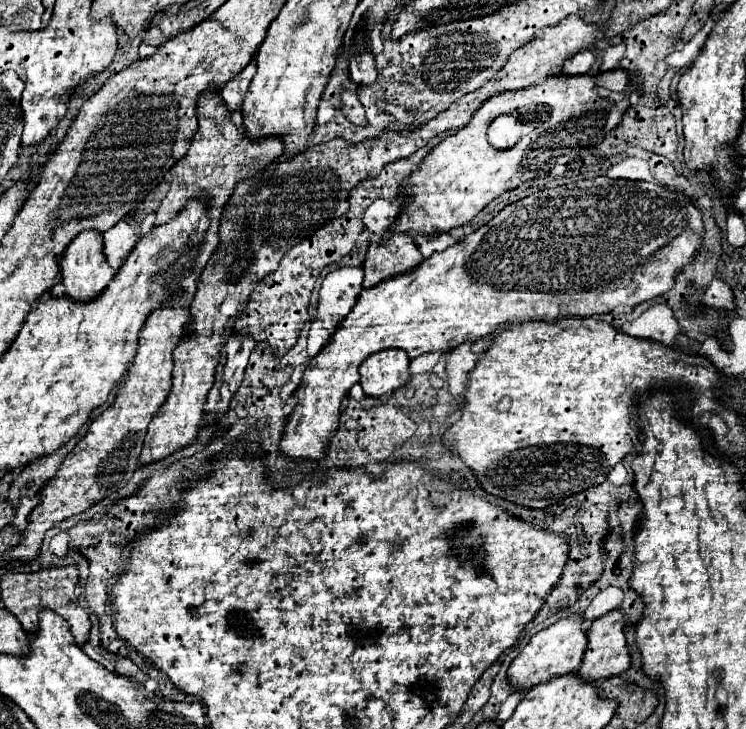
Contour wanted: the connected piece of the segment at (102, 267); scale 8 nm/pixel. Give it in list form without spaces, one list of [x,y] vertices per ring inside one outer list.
[[[85,229],[67,245],[61,257],[61,275],[63,275],[65,293],[77,301],[89,301],[109,285],[115,271],[103,253],[103,233],[101,231]]]

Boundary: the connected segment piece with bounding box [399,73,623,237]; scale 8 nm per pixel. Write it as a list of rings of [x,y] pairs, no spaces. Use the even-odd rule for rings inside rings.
[[[593,73],[555,75],[545,79],[541,85],[503,91],[489,97],[465,129],[459,129],[433,147],[419,169],[411,173],[403,189],[407,189],[407,193],[415,193],[415,201],[403,209],[403,217],[399,217],[399,231],[407,231],[413,237],[417,233],[435,235],[469,223],[493,201],[493,197],[511,187],[523,185],[525,181],[543,179],[553,165],[569,163],[585,149],[601,143],[623,117],[611,115],[613,109],[613,101],[597,95]],[[499,115],[513,115],[523,123],[533,123],[533,131],[525,137],[535,137],[535,141],[519,141],[505,151],[491,147],[487,141],[487,127]]]

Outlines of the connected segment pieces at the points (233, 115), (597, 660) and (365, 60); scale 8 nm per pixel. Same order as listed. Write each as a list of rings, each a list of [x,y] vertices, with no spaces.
[[[213,87],[205,89],[199,95],[199,107],[197,107],[197,119],[199,129],[193,135],[193,139],[187,143],[187,153],[175,163],[171,169],[171,183],[165,199],[161,201],[157,209],[157,225],[165,223],[169,217],[173,217],[177,211],[181,211],[189,197],[195,197],[197,193],[211,195],[209,209],[223,209],[229,201],[231,189],[235,187],[235,181],[241,181],[251,173],[251,169],[263,169],[269,163],[273,163],[283,153],[283,141],[281,137],[261,137],[257,141],[251,141],[251,137],[245,137],[245,125],[243,125],[243,113],[241,111],[229,111],[227,105],[221,99],[221,93]]]
[[[619,609],[605,613],[591,623],[591,645],[579,667],[579,675],[587,681],[599,681],[607,675],[621,675],[631,665],[631,655],[625,639],[627,615]]]
[[[363,51],[355,57],[351,57],[351,63],[349,63],[349,71],[351,71],[351,79],[357,83],[357,85],[375,85],[377,81],[377,69],[375,69],[375,59],[371,53]]]

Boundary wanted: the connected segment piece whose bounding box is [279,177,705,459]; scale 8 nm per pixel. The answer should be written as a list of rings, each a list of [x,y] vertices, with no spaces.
[[[595,177],[595,179],[583,179],[583,181],[575,181],[575,183],[567,183],[567,185],[559,185],[559,187],[545,187],[545,189],[535,189],[531,195],[507,205],[505,209],[501,209],[489,223],[485,223],[483,227],[479,227],[477,231],[465,235],[463,241],[457,241],[455,245],[447,247],[445,251],[433,253],[429,259],[423,259],[415,269],[407,271],[407,273],[397,273],[395,277],[389,277],[387,281],[383,281],[383,285],[375,285],[371,289],[363,289],[363,293],[359,295],[359,301],[355,303],[355,309],[343,319],[343,325],[339,325],[339,329],[335,331],[335,335],[331,337],[331,341],[323,347],[323,351],[319,351],[317,357],[311,359],[311,363],[307,365],[301,383],[297,387],[297,405],[293,409],[293,413],[289,415],[289,423],[285,427],[283,439],[279,443],[279,449],[283,455],[289,457],[307,457],[307,459],[321,459],[325,455],[325,447],[329,443],[329,437],[333,435],[333,431],[337,429],[339,423],[339,411],[341,411],[341,401],[343,397],[349,393],[349,389],[359,381],[359,365],[363,363],[363,359],[367,359],[371,353],[375,351],[383,351],[389,347],[399,347],[405,349],[407,355],[413,359],[421,353],[429,353],[429,351],[451,351],[455,347],[459,347],[465,341],[477,341],[485,335],[491,335],[499,325],[515,323],[515,321],[533,321],[533,319],[559,319],[565,315],[579,315],[579,317],[591,317],[597,313],[611,313],[615,307],[635,307],[643,301],[655,299],[663,293],[667,293],[673,283],[675,277],[683,271],[683,267],[691,265],[697,257],[697,251],[703,245],[703,237],[705,237],[705,227],[703,227],[703,219],[701,219],[701,211],[695,207],[695,203],[683,195],[681,189],[673,189],[673,187],[665,187],[659,183],[651,183],[651,181],[631,181],[631,179],[609,179],[609,177]]]

